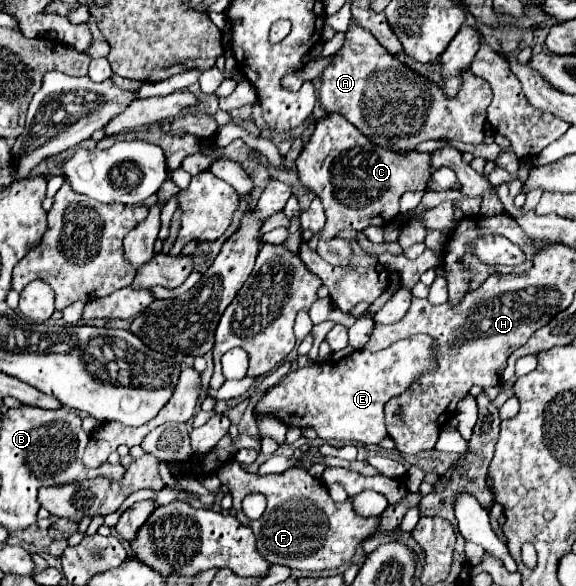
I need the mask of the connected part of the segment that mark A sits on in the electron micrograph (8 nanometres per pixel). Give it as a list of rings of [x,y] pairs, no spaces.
[[[358,24],[348,26],[344,46],[324,68],[320,80],[320,108],[326,114],[342,114],[374,144],[398,152],[412,152],[416,144],[440,136],[474,146],[484,140],[486,108],[492,102],[492,88],[486,80],[466,72],[458,96],[446,100],[440,86],[390,56],[378,40]]]

